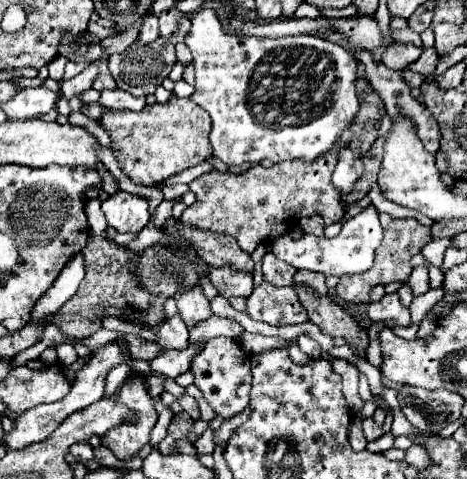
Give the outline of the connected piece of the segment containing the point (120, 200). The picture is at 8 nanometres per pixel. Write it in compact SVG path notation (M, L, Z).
M118 191L102 201L102 211L106 215L106 221L116 231L132 231L138 233L150 219L148 213L148 201L144 197Z

